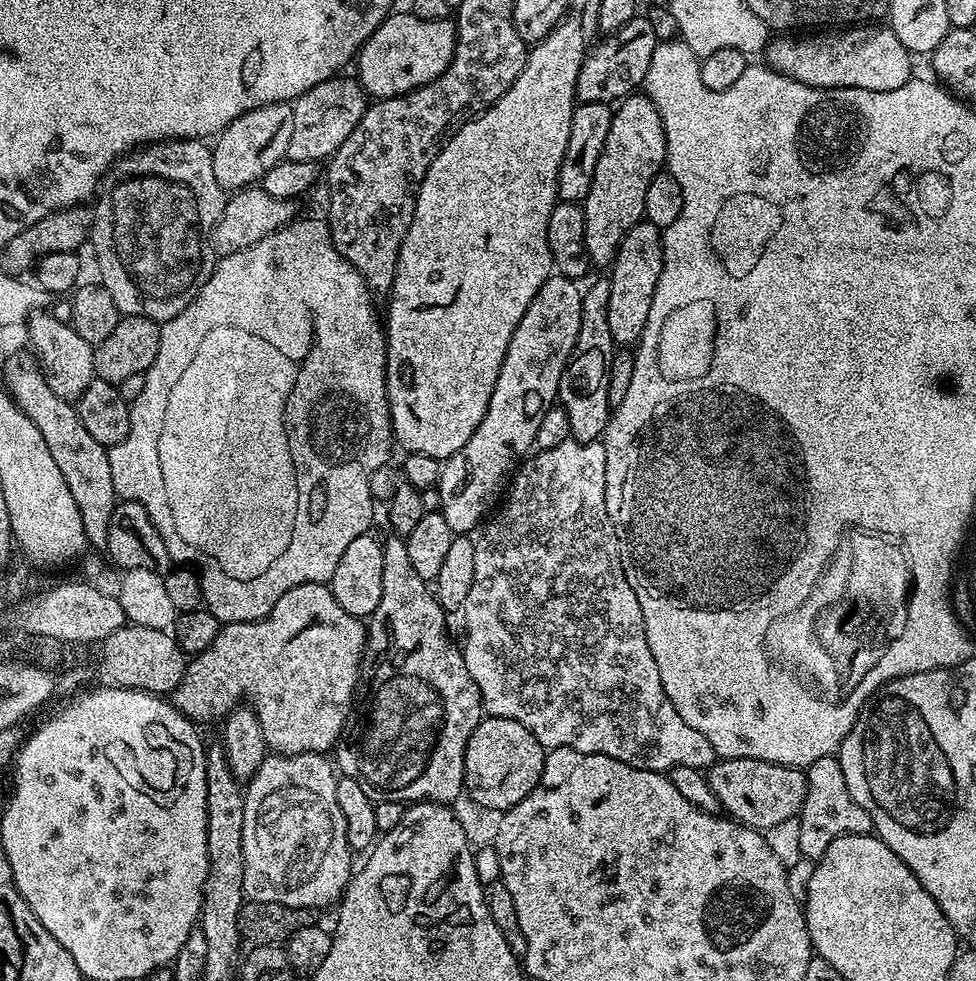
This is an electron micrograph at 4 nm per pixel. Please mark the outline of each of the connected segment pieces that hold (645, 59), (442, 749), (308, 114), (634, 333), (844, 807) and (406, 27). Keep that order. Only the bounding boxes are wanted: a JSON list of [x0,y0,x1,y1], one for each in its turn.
[[576,14,658,104],[334,534,486,805],[287,78,366,162],[606,218,664,345],[798,755,873,858],[354,10,456,100]]

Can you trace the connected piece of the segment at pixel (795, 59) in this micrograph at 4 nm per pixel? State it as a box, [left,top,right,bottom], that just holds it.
[766,22,913,90]

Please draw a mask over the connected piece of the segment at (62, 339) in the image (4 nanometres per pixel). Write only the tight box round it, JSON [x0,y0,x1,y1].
[26,311,96,402]

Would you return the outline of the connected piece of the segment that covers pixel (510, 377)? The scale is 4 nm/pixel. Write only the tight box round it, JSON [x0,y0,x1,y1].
[438,274,581,534]

